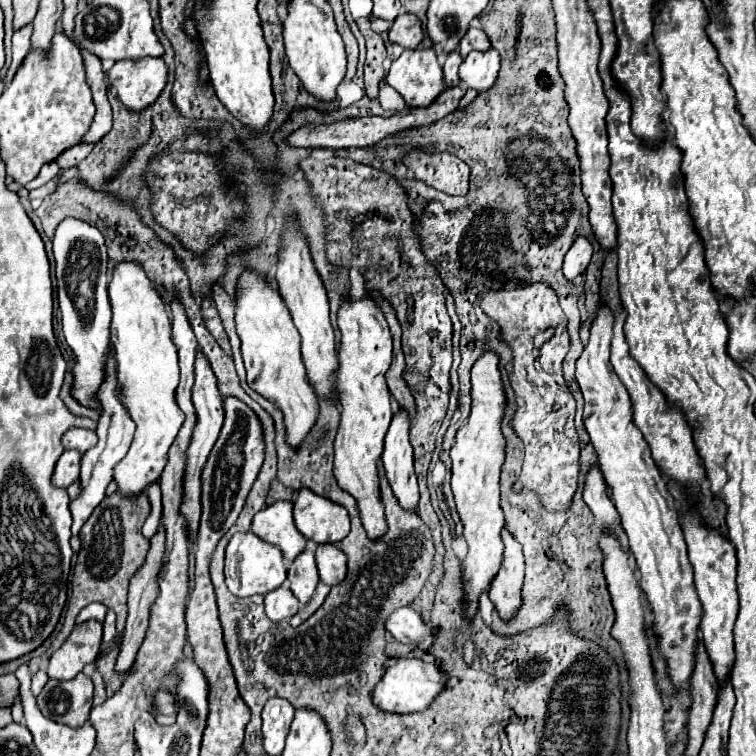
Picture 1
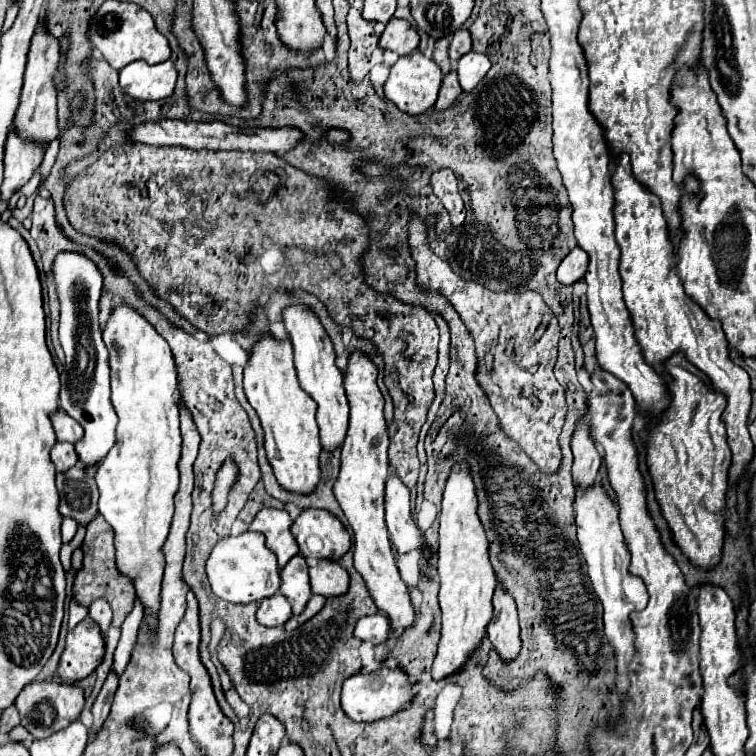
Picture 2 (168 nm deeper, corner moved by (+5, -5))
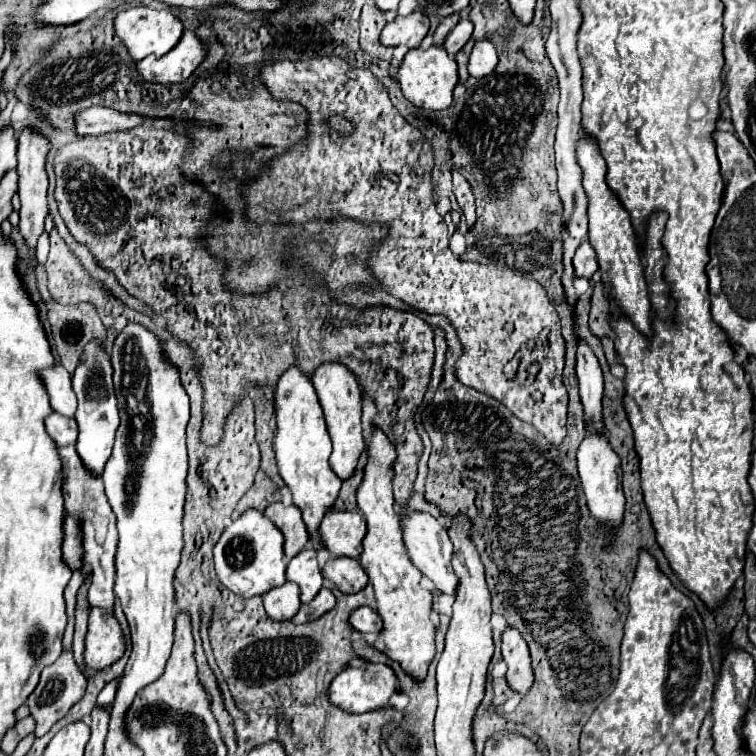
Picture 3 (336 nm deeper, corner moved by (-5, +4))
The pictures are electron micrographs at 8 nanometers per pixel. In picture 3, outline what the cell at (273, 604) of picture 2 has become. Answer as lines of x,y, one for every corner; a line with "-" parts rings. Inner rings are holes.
286,582
264,596
264,608
272,620
290,620
300,610
300,588

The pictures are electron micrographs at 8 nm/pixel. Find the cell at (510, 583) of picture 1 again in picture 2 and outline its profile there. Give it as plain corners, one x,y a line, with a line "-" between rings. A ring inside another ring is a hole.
498,587
492,599
492,607
494,607
494,617
488,625
488,637
500,659
504,663
510,663
518,657
522,645
516,605
514,599

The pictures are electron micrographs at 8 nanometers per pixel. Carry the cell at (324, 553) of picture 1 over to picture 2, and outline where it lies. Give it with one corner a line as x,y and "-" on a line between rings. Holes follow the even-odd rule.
320,559
314,567
310,567
310,587
314,595
340,597
348,591
348,585
350,575
338,561

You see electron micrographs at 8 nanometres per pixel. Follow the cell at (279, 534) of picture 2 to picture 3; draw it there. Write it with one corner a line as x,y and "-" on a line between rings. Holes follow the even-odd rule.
274,502
264,510
264,516
270,518
278,526
278,530
284,534
284,538
286,538
284,554
288,558
294,558
298,552
304,550
306,542
310,540
310,534
304,526
300,510
294,504

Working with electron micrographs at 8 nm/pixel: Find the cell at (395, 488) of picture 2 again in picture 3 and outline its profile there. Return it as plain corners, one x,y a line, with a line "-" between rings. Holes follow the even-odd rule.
406,506
406,510
398,508
398,518
402,522
402,534
404,534
406,554
412,560
412,564
424,576
428,576
440,592
454,594
458,578
454,576
452,564
450,564
450,560
452,560
452,542
448,538
448,530
434,516
430,516
426,512
420,512
420,510
412,510
408,506

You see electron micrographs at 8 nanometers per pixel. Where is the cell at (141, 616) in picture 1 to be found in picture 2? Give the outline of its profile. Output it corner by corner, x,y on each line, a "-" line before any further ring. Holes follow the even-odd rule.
110,673
108,679
106,679
106,683
104,683
104,687
102,687
102,691
98,693
98,697
96,697
94,705
92,705
92,717
94,717
94,721
92,721
92,727
88,729
90,739
102,729
102,725
106,721
106,717
110,713
110,705
112,705
116,687
118,687
118,677
114,673

